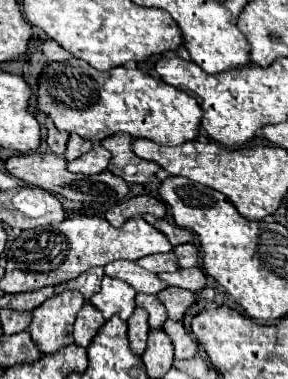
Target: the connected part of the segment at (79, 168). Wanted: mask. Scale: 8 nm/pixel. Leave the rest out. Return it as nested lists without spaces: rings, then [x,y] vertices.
[[[95,142],[95,146],[85,156],[75,158],[73,162],[67,162],[67,170],[79,172],[79,174],[97,174],[107,168],[109,160],[111,160],[111,154],[99,142]]]

